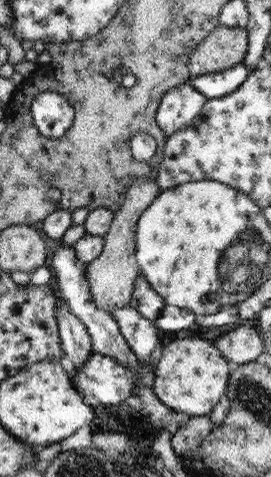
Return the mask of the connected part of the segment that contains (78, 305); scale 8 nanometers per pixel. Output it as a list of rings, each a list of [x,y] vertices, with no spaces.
[[[61,239],[54,241],[57,249],[53,251],[50,267],[55,277],[57,277],[61,297],[67,302],[67,307],[69,307],[67,311],[71,315],[75,315],[86,326],[92,341],[92,351],[112,357],[118,363],[122,363],[125,367],[132,369],[132,371],[138,371],[138,357],[128,346],[123,335],[121,335],[118,324],[114,321],[111,314],[99,310],[97,304],[92,300],[86,276],[87,263],[83,263],[77,259],[74,246],[61,244]]]

